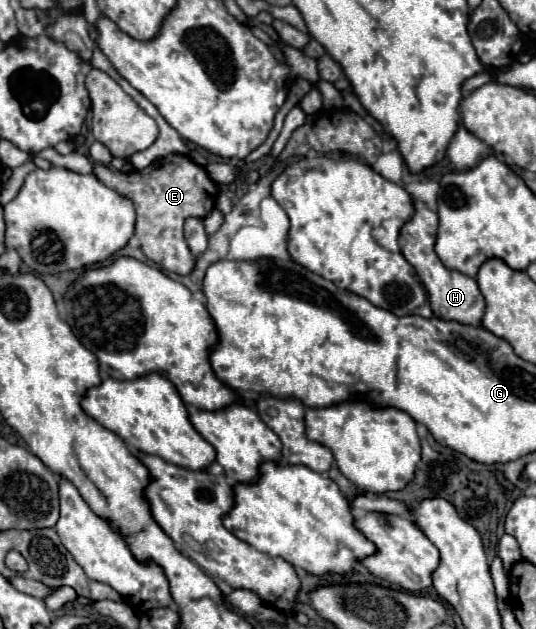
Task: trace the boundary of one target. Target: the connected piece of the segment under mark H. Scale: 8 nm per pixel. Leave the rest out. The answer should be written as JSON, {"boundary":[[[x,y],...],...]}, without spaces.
{"boundary":[[[415,203],[413,217],[401,229],[401,251],[405,259],[415,267],[417,277],[425,285],[433,315],[445,321],[457,321],[463,325],[479,327],[481,317],[485,313],[485,299],[477,287],[477,281],[459,271],[449,271],[439,261],[435,253],[435,237],[437,237],[437,213],[433,213],[425,203]]]}

